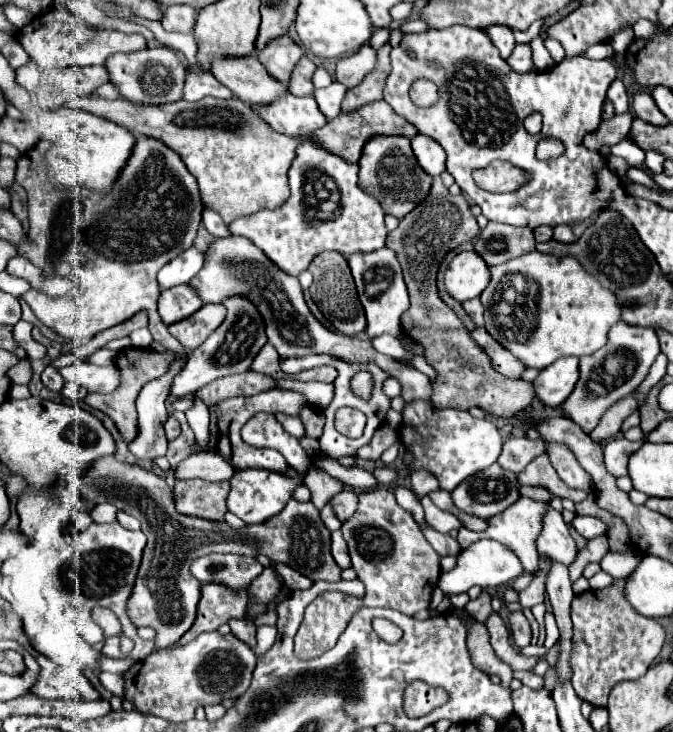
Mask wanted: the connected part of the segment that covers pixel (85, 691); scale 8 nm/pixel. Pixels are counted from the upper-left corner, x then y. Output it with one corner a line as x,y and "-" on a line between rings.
33,654
37,664
41,666
41,674
31,688
31,692
39,698
77,698
77,700
97,700
99,692
89,684
89,680
81,672
69,672
61,666
47,660
43,654

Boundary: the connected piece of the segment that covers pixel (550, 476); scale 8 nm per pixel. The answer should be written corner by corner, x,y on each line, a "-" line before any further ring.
541,454
539,458
535,458
531,462
531,466
527,466
519,474
519,484
529,484
529,480
535,480
535,486
543,486
559,498
569,498
573,502
583,502
587,498
587,494
583,490
573,490
569,486
563,486
563,482
555,474
555,468
551,468
549,462
551,460
547,458
547,454

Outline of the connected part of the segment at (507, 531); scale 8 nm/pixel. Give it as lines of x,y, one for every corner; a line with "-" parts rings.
519,498
519,502
515,502
515,506
509,506
503,514
497,514
497,516
489,518
487,520
487,530
473,532
473,530
461,528
459,536
457,536
457,542
459,542
461,548
467,548
467,546
471,546
473,542
477,542
481,538
497,540
497,542
505,544
511,552
515,552
515,556
521,560
525,572
535,574
535,570
539,568
539,552
535,550
535,538
541,532
543,514
545,514
545,502
537,502
537,500
531,500
531,498

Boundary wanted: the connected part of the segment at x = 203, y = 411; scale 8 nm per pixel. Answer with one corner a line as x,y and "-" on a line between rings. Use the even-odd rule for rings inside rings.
195,398
195,408
187,410
187,420
189,420
189,426
195,434
195,442
199,442
199,446
203,450
211,450
209,448
209,412
207,412
207,406

